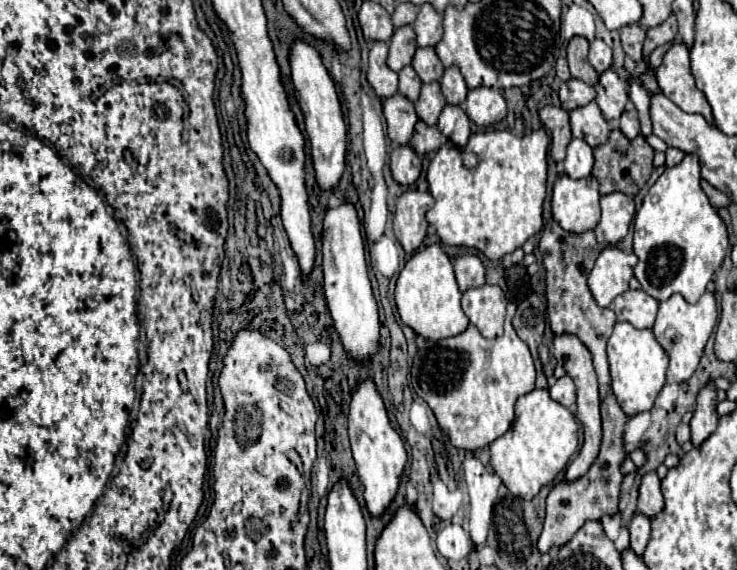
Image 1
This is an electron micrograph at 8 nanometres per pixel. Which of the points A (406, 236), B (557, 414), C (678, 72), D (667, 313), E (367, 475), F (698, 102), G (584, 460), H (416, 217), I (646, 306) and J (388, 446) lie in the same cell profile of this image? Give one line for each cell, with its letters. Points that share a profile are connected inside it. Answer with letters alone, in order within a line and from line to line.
A H
B
C F
D
E J
G
I

